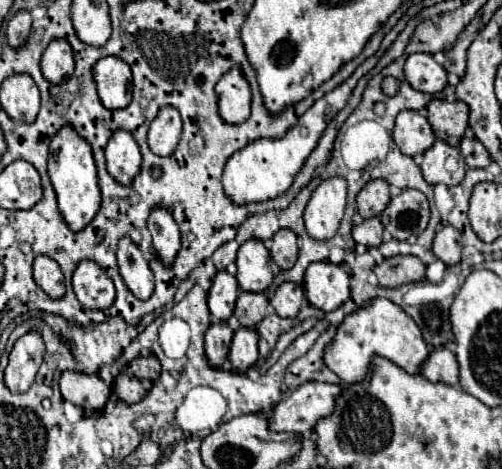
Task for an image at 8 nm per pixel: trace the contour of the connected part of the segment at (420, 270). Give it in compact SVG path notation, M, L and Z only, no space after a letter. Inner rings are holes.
M392 256L374 268L380 286L396 288L424 278L426 264L416 256Z

